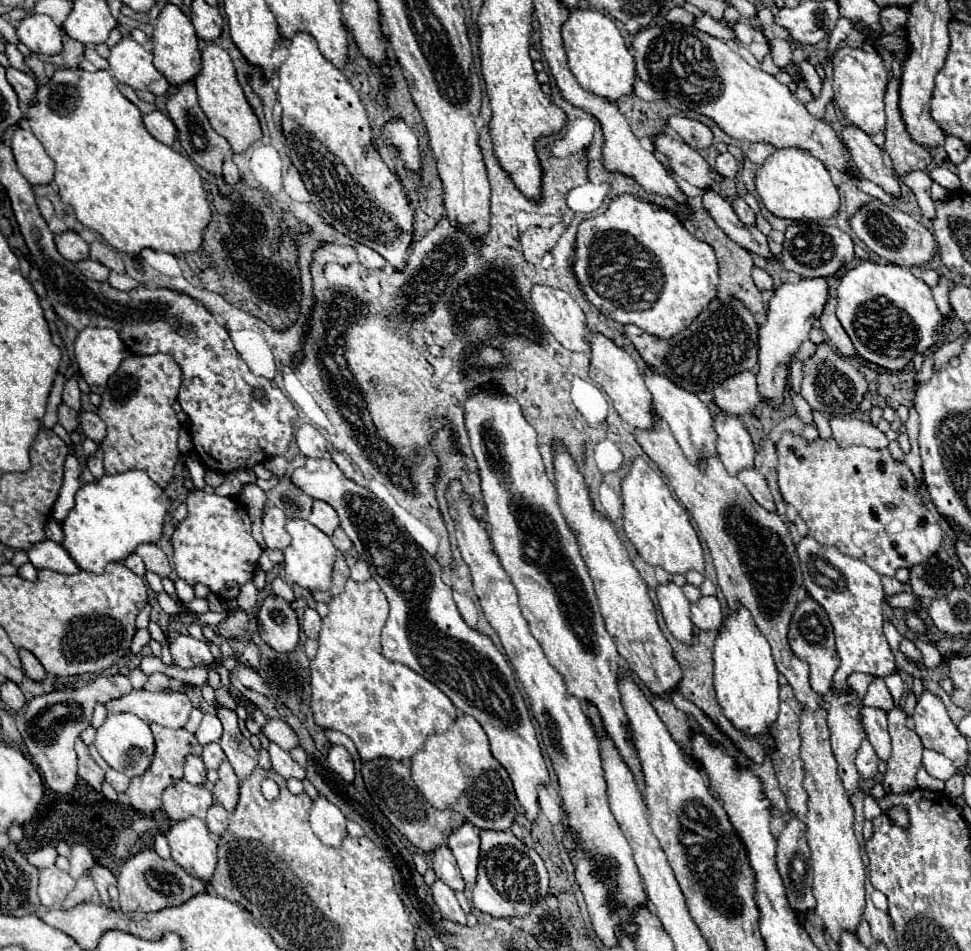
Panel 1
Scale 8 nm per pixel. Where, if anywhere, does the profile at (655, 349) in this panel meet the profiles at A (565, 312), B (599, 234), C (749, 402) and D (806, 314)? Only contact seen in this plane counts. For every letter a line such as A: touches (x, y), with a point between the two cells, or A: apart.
A: apart
B: touches (674, 334)
C: touches (732, 375)
D: touches (757, 348)

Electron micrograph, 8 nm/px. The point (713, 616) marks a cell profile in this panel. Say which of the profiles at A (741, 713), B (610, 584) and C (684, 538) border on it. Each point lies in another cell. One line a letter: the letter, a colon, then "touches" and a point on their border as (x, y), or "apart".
A: touches (722, 622)
B: apart
C: apart

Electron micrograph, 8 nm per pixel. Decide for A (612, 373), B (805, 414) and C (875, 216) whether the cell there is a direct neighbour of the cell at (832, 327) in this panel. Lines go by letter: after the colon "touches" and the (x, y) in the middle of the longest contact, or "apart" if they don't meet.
A: apart
B: apart
C: apart

